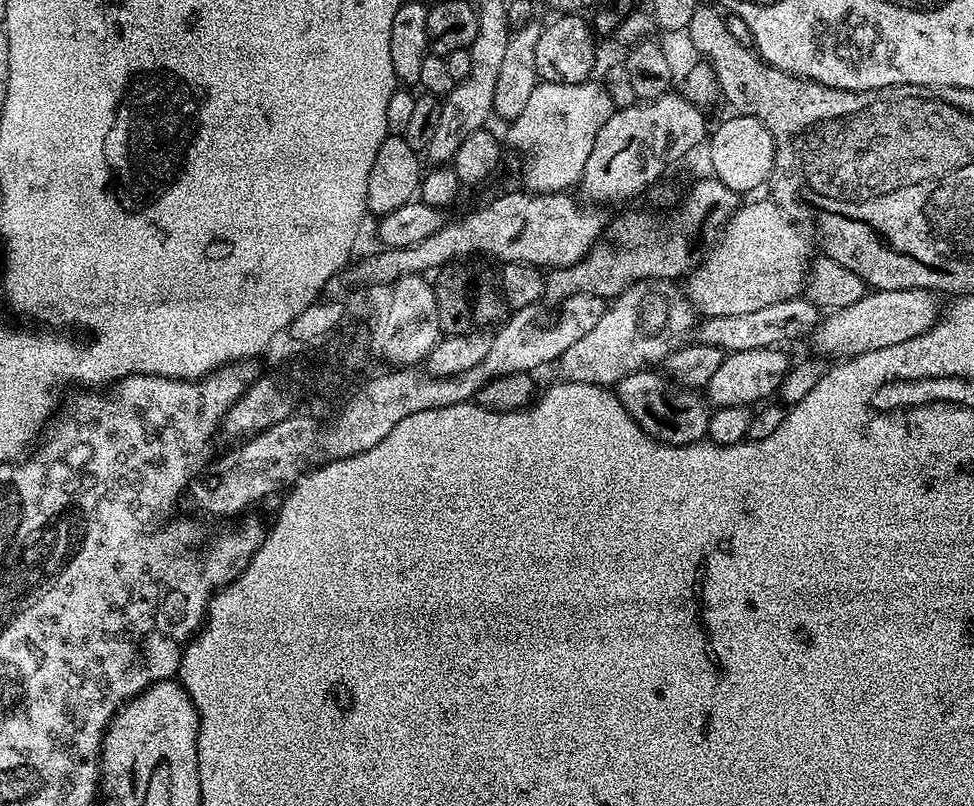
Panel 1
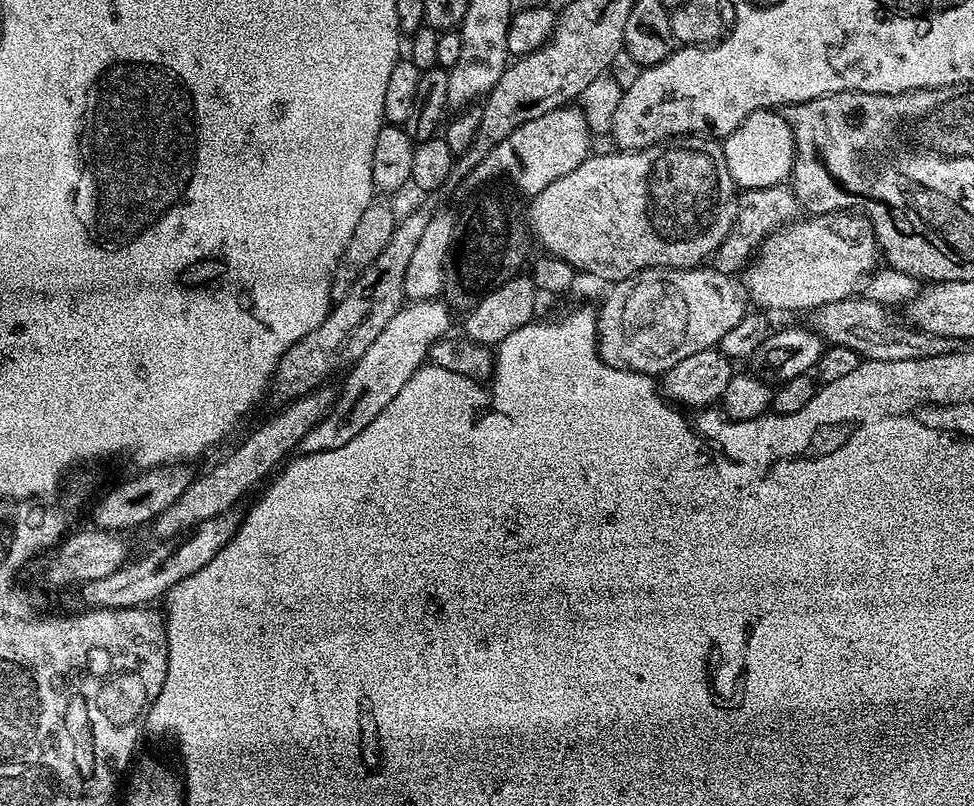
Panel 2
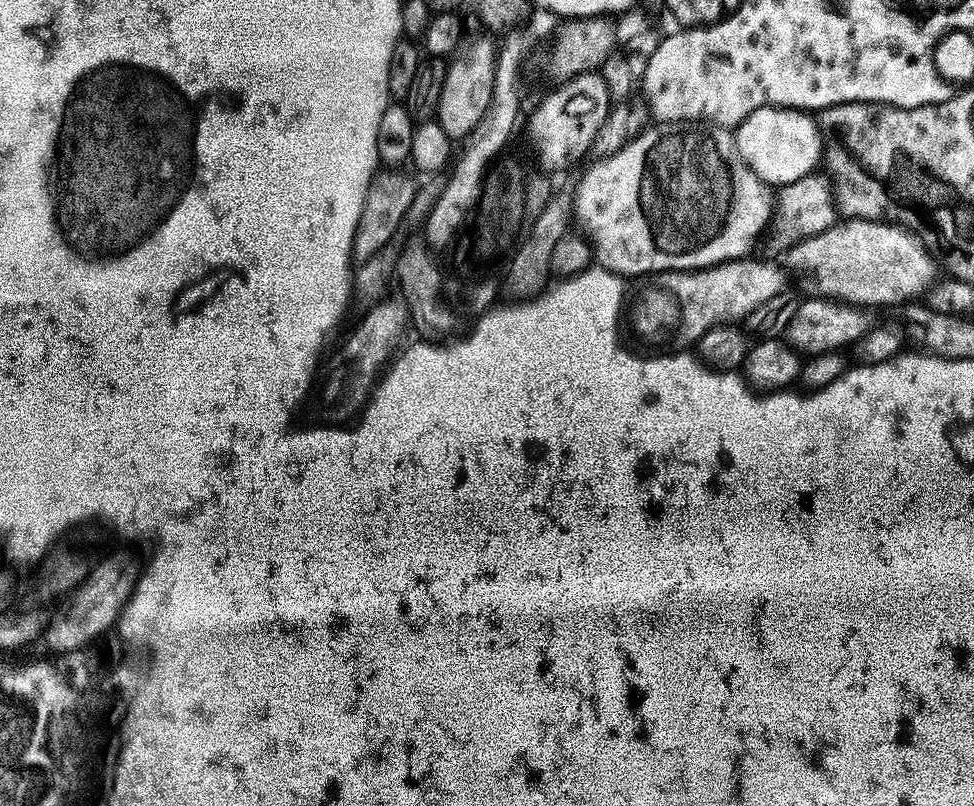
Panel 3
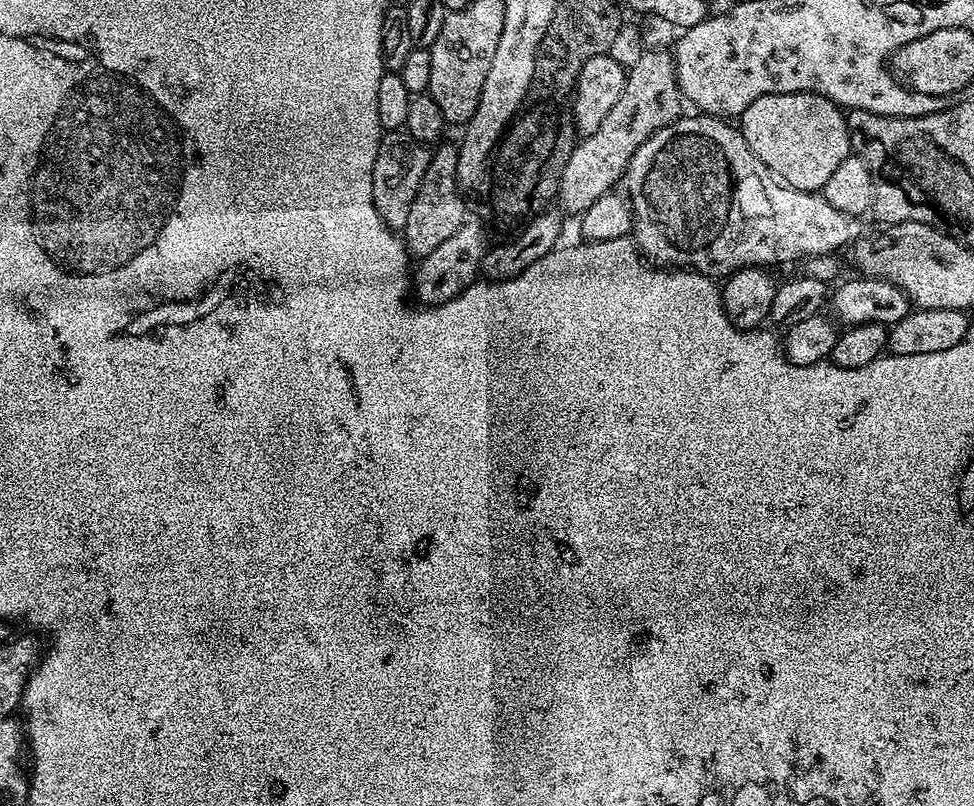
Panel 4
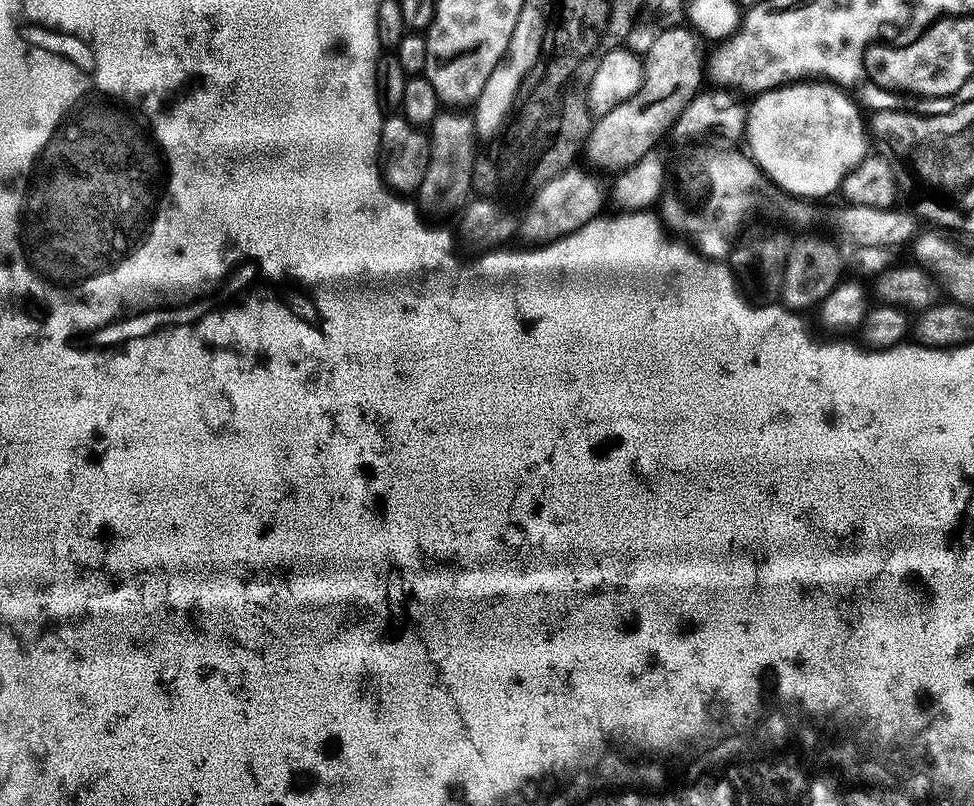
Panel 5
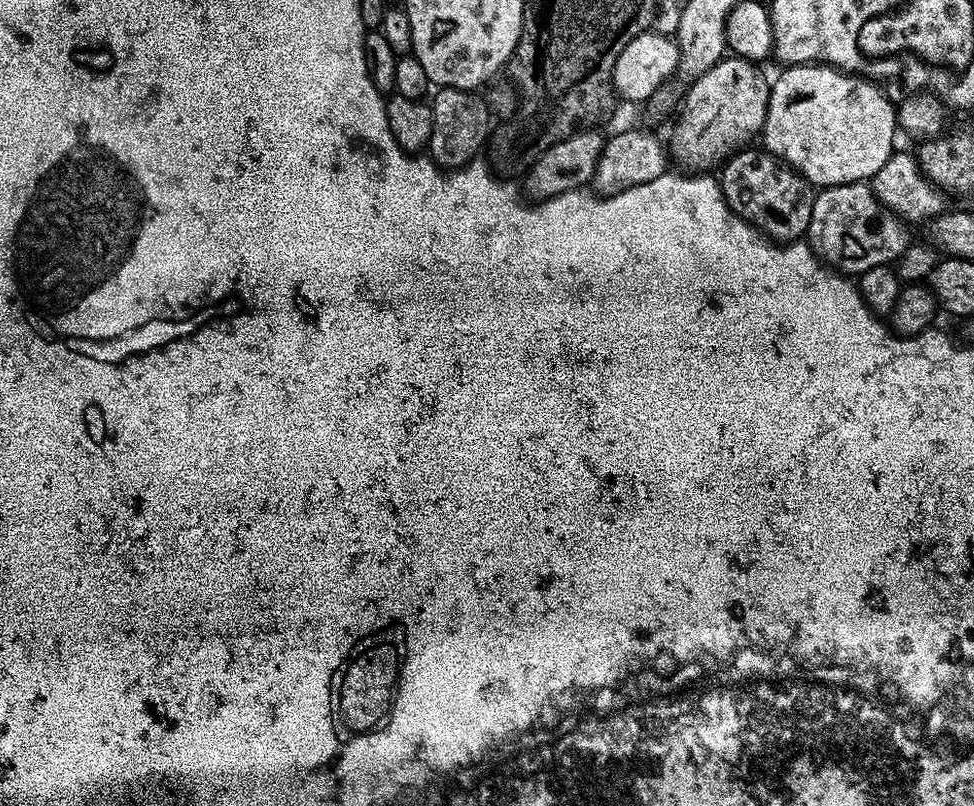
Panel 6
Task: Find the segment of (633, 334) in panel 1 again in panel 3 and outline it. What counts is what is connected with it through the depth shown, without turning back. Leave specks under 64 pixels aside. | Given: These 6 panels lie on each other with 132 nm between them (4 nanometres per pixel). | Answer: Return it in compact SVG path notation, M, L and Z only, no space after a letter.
M745 258L743 260L729 260L726 264L716 264L712 268L700 268L697 272L657 272L645 279L644 284L636 292L636 297L631 297L630 312L632 308L632 332L640 340L645 340L648 344L668 344L671 340L680 339L684 346L695 345L701 336L704 336L710 329L717 327L721 322L740 322L749 316L754 310L758 310L758 306L762 306L762 302L770 302L770 298L781 295L785 291L784 276L786 272L779 263L775 264L772 260L752 260L753 258Z

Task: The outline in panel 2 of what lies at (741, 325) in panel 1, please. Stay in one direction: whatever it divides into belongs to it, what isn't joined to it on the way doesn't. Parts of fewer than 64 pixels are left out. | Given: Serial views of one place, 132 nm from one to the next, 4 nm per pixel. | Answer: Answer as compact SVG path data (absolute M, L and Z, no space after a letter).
M863 295L847 296L844 300L830 302L810 312L810 327L829 345L849 347L858 356L868 362L897 364L899 362L918 362L923 356L941 356L943 352L952 352L953 341L926 334L895 316L896 312L876 301L870 301Z

